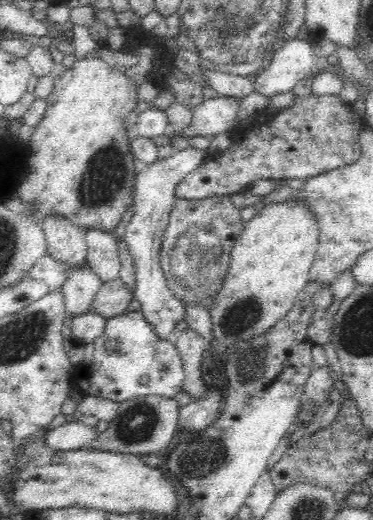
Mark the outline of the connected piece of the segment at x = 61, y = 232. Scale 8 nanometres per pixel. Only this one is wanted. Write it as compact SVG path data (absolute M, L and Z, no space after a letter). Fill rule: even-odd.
M47 217L40 221L47 244L46 253L71 267L86 265L86 231L65 217Z

